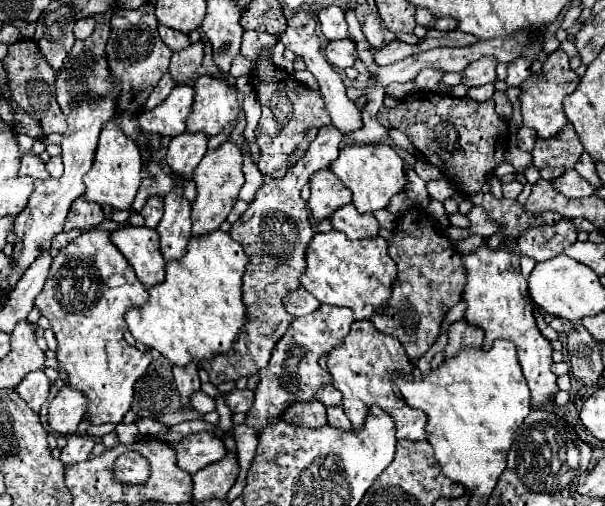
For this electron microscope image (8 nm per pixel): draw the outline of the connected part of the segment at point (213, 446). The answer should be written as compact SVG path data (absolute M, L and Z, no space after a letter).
M212 432L188 434L172 448L176 452L176 466L188 474L196 474L200 468L224 458L226 454L222 440Z

